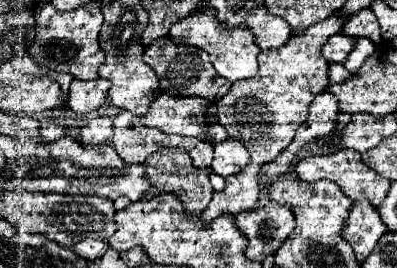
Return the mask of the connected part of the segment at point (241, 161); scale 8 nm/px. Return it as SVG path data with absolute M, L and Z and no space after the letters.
M225 139L215 145L215 157L211 169L221 177L229 177L239 173L247 165L247 161L249 153L245 151L245 145L237 143L235 139Z

